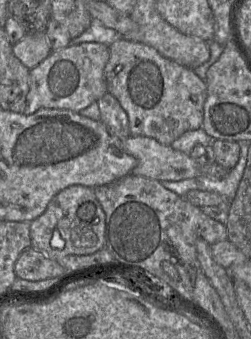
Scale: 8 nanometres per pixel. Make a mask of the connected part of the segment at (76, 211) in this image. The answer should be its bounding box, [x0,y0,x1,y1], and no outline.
[30,185,105,263]

